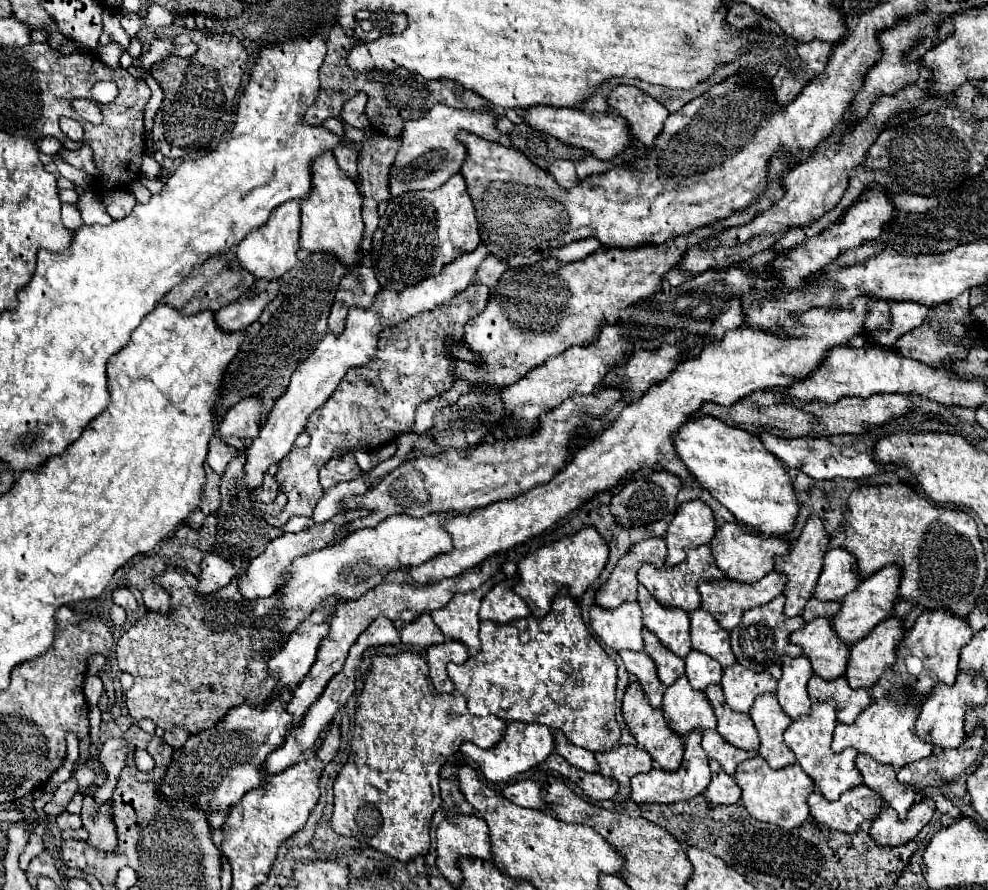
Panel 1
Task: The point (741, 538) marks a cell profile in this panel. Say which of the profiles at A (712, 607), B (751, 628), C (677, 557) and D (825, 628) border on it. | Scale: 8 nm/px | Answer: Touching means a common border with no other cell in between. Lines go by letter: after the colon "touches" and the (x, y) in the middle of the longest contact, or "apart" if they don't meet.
A: touches (749, 582)
B: apart
C: touches (713, 536)
D: apart

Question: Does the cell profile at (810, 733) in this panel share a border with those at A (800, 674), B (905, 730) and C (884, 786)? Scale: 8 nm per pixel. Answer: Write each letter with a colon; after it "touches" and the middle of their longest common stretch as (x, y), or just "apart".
A: touches (805, 714)
B: touches (844, 748)
C: touches (858, 769)

